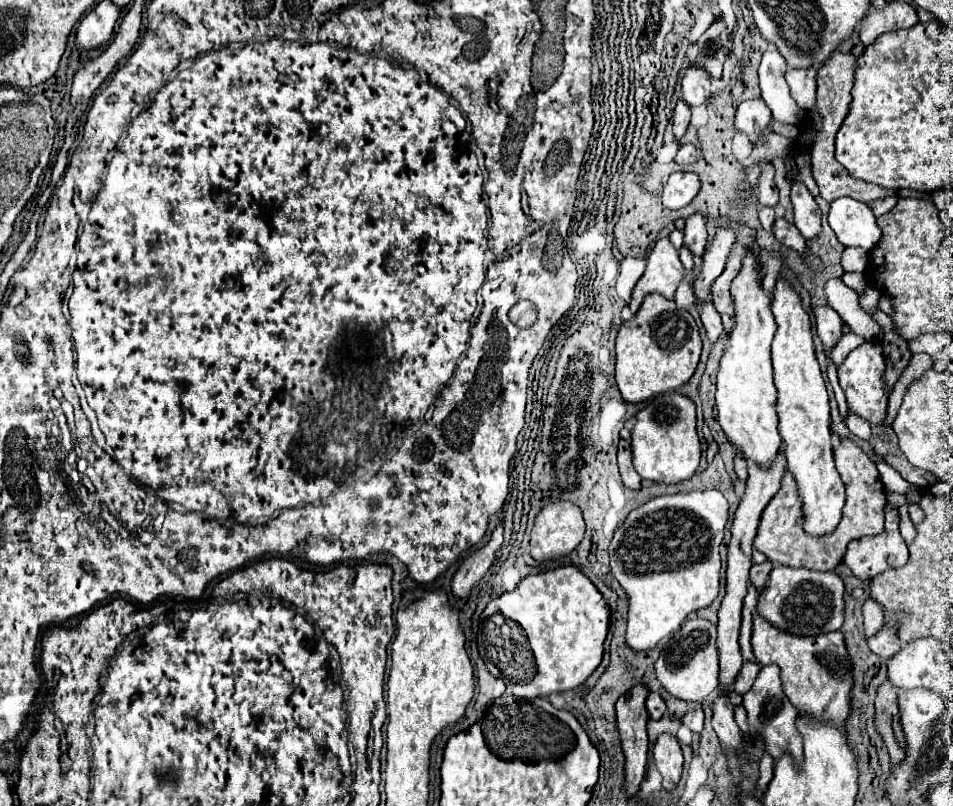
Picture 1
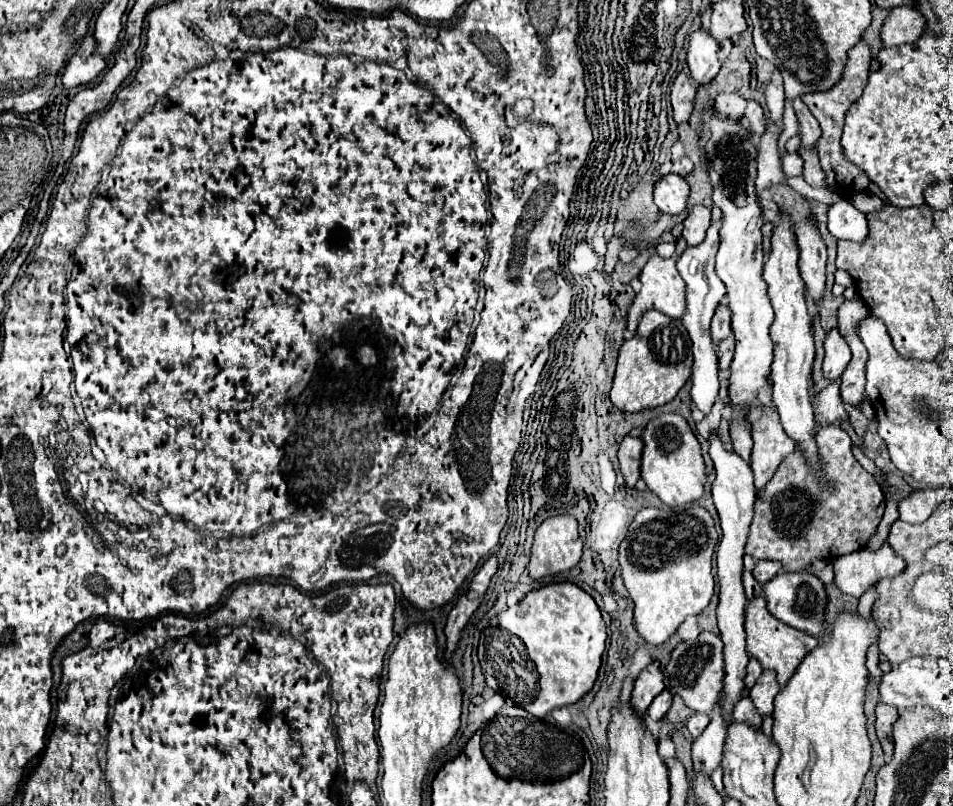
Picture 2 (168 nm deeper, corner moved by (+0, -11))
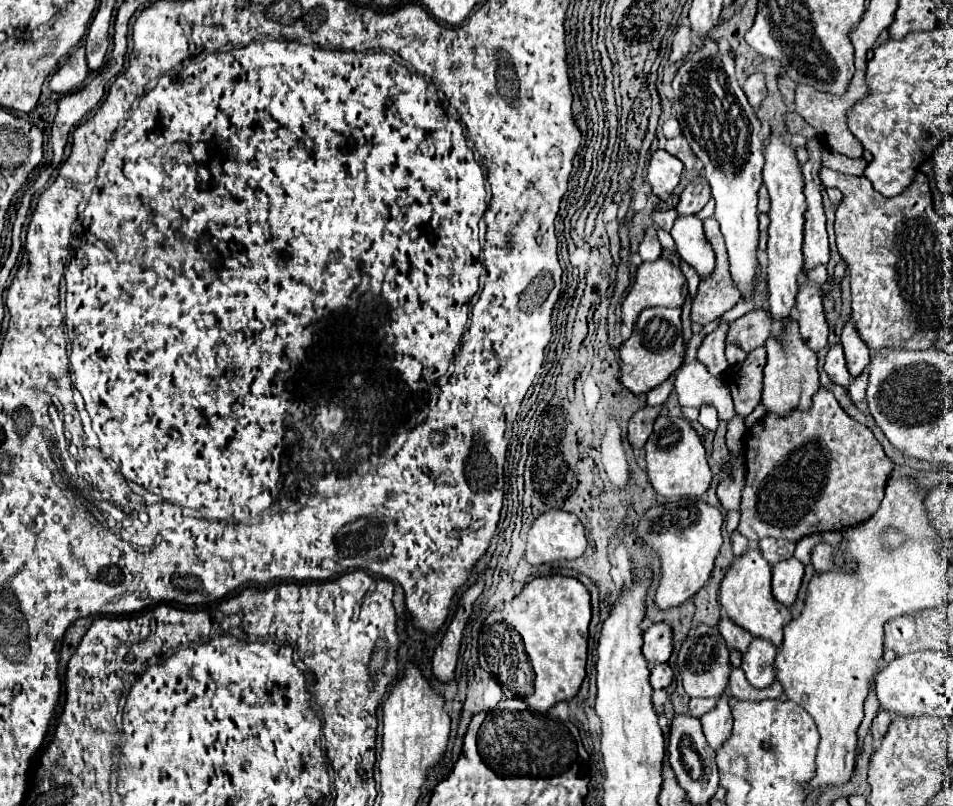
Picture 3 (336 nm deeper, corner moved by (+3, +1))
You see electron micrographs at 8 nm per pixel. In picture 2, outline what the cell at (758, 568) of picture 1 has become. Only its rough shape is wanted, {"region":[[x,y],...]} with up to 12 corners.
{"region":[[758,561],[754,577],[760,583],[768,583],[782,571],[780,561]]}

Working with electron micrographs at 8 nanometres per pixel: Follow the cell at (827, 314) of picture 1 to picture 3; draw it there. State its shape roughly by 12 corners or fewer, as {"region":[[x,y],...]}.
{"region":[[841,343],[829,347],[825,371],[831,381],[851,383]]}

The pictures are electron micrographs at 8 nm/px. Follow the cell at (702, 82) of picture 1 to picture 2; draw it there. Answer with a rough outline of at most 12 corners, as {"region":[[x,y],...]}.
{"region":[[704,27],[688,35],[694,85],[720,71],[718,41]]}

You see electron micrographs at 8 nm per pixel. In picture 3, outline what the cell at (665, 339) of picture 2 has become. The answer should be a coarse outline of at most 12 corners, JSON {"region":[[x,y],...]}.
{"region":[[649,307],[619,347],[619,381],[649,393],[685,359],[681,309]]}

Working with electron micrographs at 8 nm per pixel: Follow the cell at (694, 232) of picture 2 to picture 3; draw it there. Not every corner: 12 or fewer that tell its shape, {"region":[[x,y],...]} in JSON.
{"region":[[705,177],[695,179],[681,193],[677,215],[695,215],[707,205]]}

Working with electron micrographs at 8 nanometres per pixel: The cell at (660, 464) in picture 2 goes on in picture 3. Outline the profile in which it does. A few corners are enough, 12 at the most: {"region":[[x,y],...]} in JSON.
{"region":[[657,417],[645,443],[661,497],[701,497],[705,449],[683,417]]}

